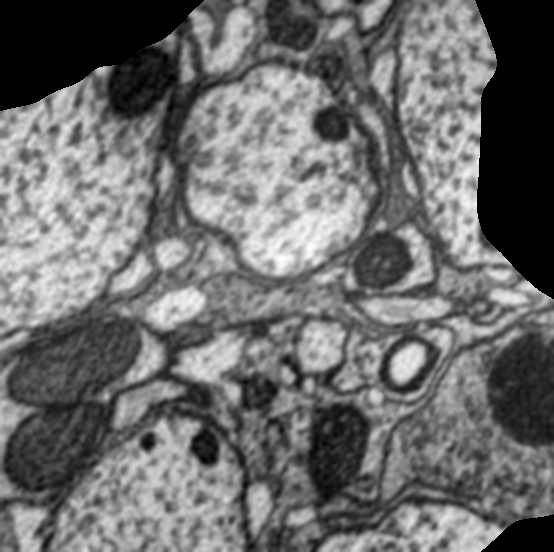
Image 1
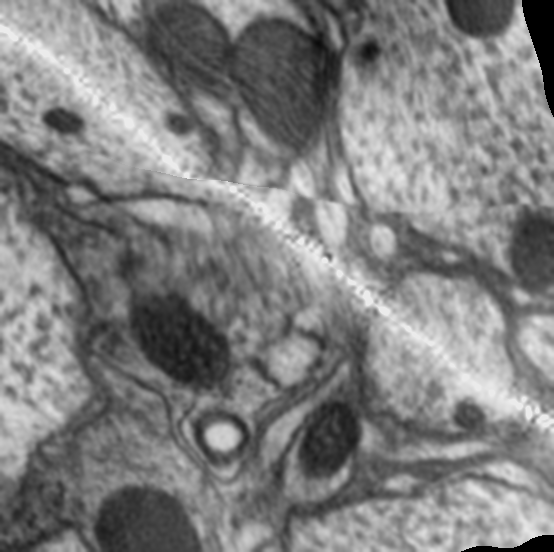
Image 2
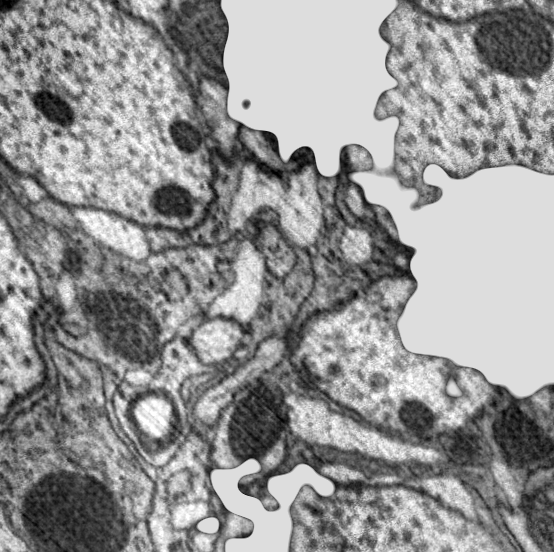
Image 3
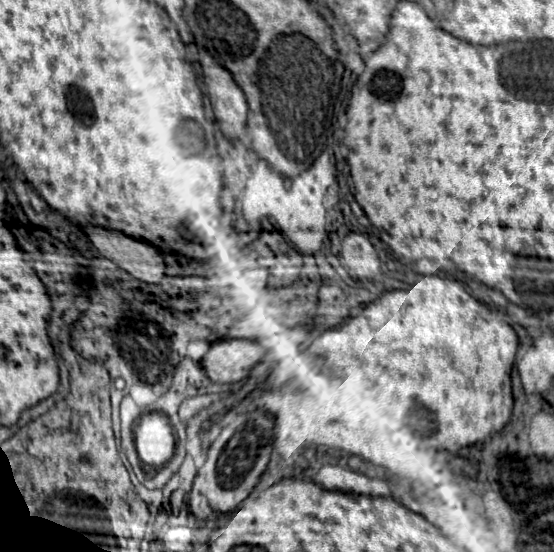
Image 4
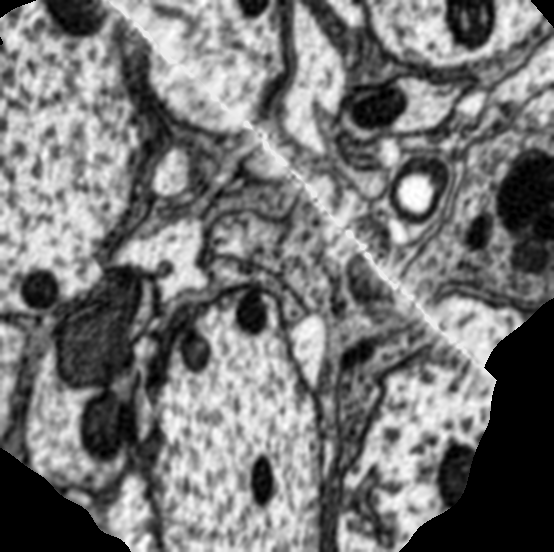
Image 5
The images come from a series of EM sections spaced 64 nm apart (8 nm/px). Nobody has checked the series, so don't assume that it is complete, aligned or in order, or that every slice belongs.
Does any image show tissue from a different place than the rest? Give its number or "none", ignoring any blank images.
none

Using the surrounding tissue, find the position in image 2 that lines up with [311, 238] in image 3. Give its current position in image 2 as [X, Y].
[342, 236]

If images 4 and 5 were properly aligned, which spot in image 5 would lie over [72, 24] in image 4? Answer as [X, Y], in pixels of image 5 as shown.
[227, 550]

